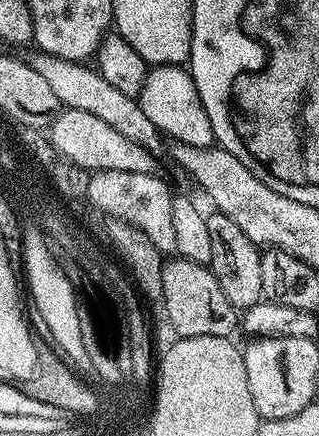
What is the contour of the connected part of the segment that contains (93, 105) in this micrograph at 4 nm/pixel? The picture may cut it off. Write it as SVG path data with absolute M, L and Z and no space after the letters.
M44 53L38 54L36 57L38 59L32 60L34 69L49 82L52 91L55 92L55 97L59 97L62 108L83 113L95 113L95 117L99 117L99 121L111 125L111 129L123 133L123 137L135 141L135 145L139 145L144 151L157 153L163 142L163 136L157 126L147 118L147 113L143 113L137 99L127 97L127 93L115 89L115 85L103 81L101 74L85 63L71 63L66 59L56 59L53 55Z

